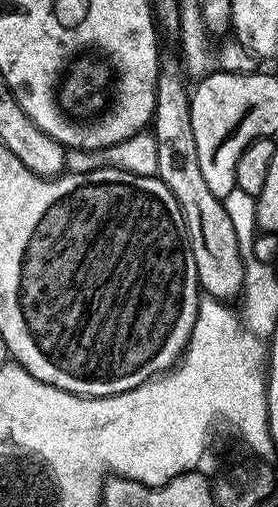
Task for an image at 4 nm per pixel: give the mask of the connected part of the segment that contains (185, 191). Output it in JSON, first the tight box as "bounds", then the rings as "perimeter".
{"bounds":[150,56,245,300],"perimeter":[[[168,56],[160,60],[156,113],[150,121],[150,131],[157,142],[156,174],[174,192],[184,212],[186,238],[198,268],[201,291],[210,298],[232,300],[228,298],[236,298],[239,294],[241,297],[244,290],[245,269],[240,255],[240,234],[224,207],[227,205],[218,196],[214,196],[214,192],[210,192],[206,179],[202,177],[202,168],[198,165],[198,148],[194,144],[194,124],[190,124],[190,90],[184,87],[185,75],[181,63],[177,62]]]}

